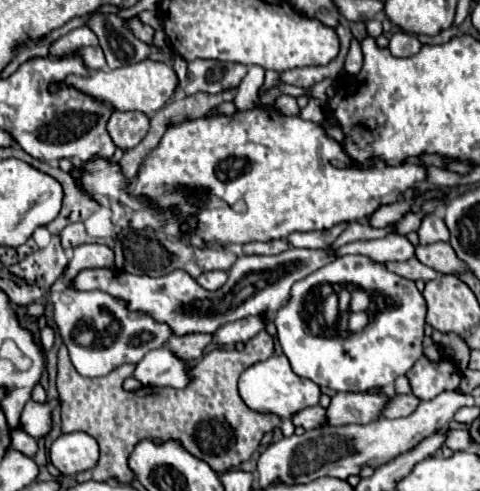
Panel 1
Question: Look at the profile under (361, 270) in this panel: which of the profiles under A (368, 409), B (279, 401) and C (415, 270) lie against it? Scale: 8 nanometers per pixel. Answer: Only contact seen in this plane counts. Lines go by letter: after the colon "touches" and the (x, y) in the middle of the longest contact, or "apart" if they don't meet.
A: touches (359, 391)
B: touches (297, 373)
C: touches (398, 273)

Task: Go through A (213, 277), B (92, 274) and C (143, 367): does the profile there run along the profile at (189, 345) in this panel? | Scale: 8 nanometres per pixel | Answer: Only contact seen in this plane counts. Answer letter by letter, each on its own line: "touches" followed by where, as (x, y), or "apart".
A: apart
B: touches (192, 333)
C: touches (175, 355)

